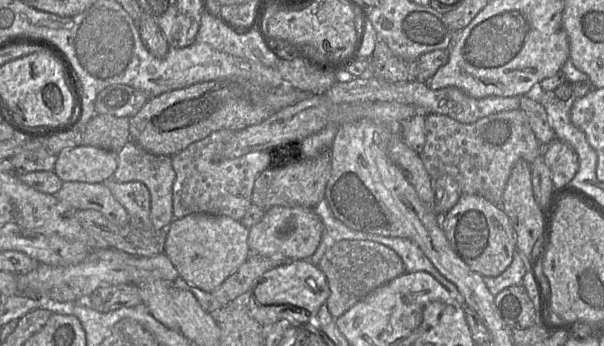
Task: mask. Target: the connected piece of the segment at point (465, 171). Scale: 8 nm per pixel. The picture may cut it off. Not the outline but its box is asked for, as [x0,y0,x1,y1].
[420,108,544,205]

